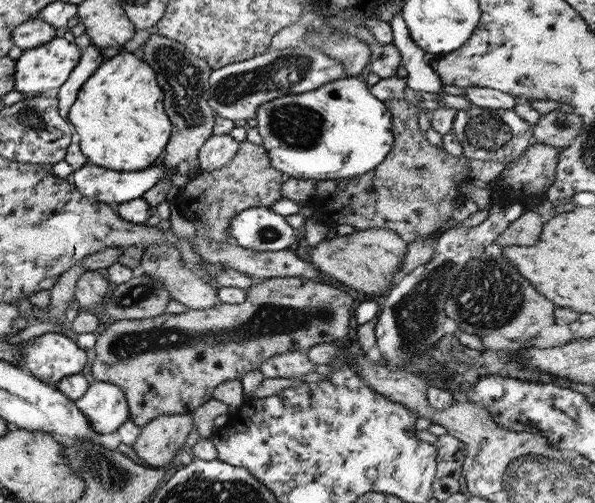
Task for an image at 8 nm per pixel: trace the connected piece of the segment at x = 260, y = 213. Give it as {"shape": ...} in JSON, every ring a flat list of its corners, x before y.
{"shape":[[254,207,231,217,228,234,237,246,254,251,280,251,295,244,293,229,271,209]]}

